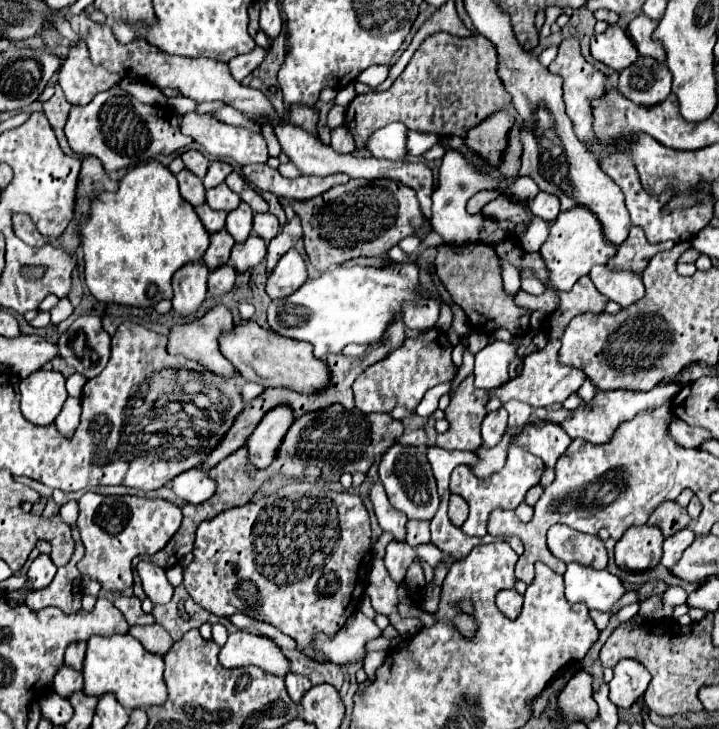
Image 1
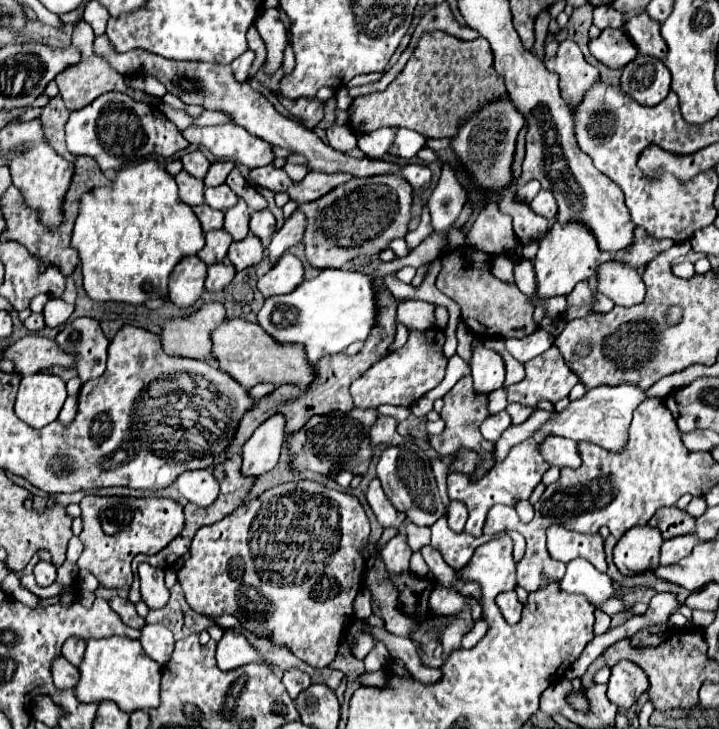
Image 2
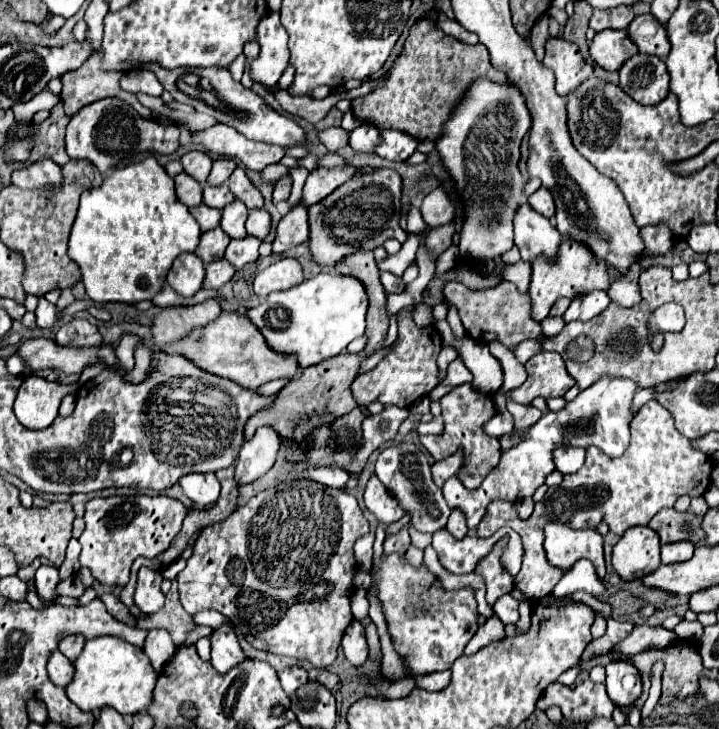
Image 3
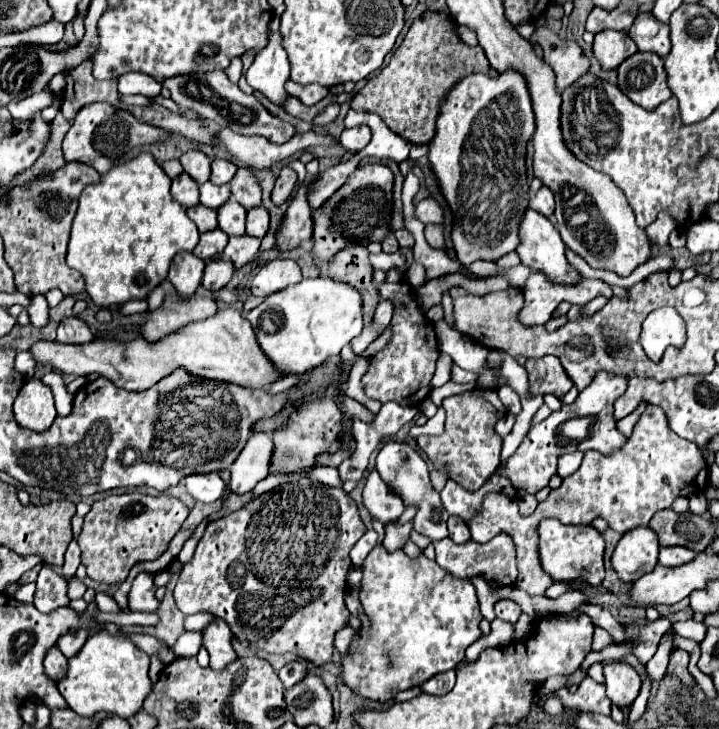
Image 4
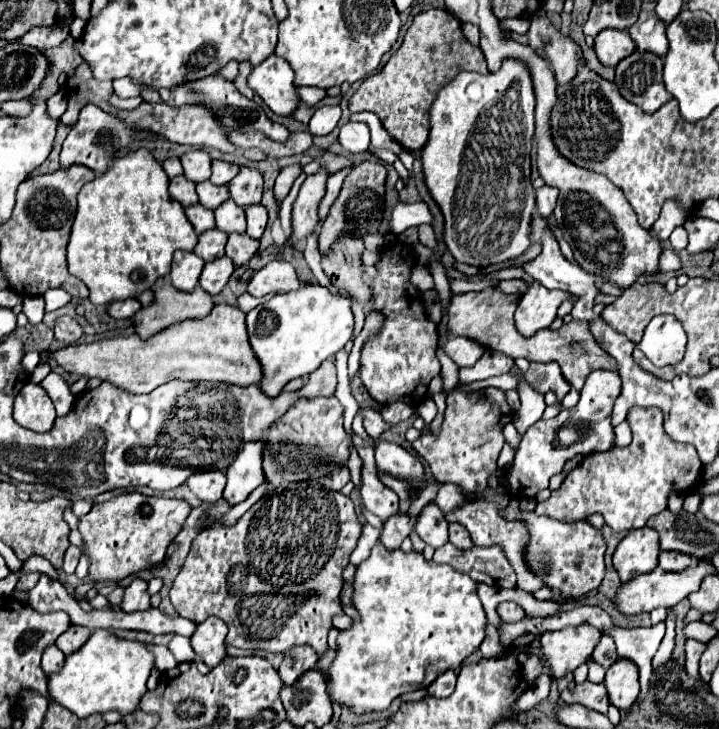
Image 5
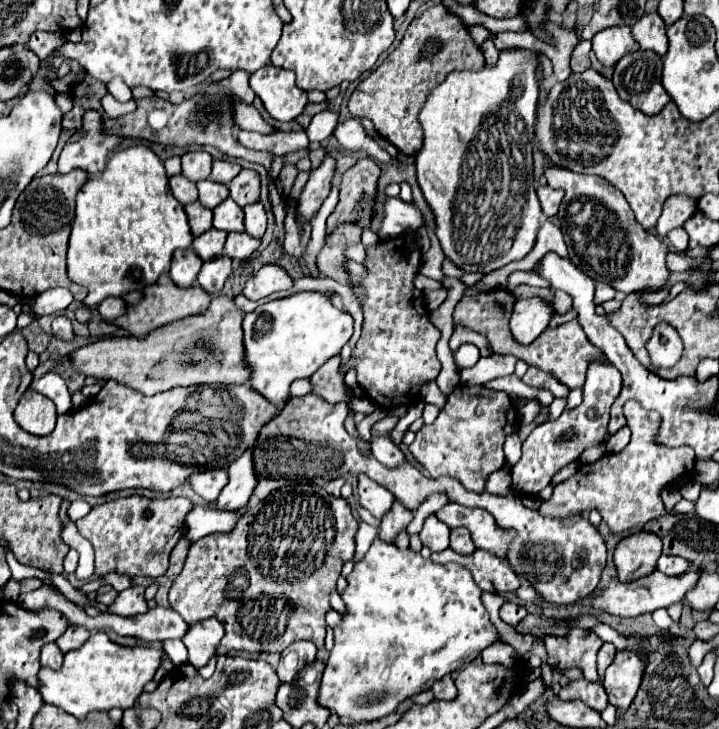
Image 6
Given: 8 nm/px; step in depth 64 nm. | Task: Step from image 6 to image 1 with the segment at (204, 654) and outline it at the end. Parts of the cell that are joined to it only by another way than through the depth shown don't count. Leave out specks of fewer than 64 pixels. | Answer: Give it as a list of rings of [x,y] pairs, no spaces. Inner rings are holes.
[[[242,630],[228,636],[228,642],[220,650],[218,660],[224,668],[254,664],[274,676],[286,676],[290,672],[290,660],[272,640]]]

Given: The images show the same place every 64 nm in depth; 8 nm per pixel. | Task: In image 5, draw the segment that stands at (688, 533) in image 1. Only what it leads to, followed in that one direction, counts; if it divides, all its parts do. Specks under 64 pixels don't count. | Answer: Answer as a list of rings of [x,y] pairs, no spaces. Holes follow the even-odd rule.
[[[660,552],[660,568],[666,572],[680,572],[692,564],[694,556],[682,552]]]

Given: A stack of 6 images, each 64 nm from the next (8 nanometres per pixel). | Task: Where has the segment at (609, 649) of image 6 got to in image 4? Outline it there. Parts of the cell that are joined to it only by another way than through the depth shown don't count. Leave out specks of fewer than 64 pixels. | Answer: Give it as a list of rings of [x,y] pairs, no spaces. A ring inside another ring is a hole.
[[[600,626],[594,628],[594,640],[592,640],[592,650],[602,650],[604,646],[610,644],[610,638],[608,638],[608,632]]]

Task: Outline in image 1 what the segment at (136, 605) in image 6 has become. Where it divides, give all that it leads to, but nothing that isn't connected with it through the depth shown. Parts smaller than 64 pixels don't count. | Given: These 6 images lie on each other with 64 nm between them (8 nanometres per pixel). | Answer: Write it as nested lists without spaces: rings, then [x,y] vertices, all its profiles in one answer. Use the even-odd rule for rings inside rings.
[[[140,562],[136,568],[142,578],[142,586],[144,586],[146,596],[154,604],[166,604],[174,592],[174,586],[166,578],[166,570],[156,564],[150,564],[150,562]]]

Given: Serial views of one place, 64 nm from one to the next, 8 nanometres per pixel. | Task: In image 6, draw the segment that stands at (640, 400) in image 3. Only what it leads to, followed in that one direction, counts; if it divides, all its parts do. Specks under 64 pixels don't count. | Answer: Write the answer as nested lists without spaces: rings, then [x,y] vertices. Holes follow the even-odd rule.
[[[624,426],[624,428],[620,428],[614,436],[608,438],[606,450],[608,450],[608,452],[620,452],[622,448],[628,446],[628,442],[630,442],[630,430],[628,430],[628,426]]]

